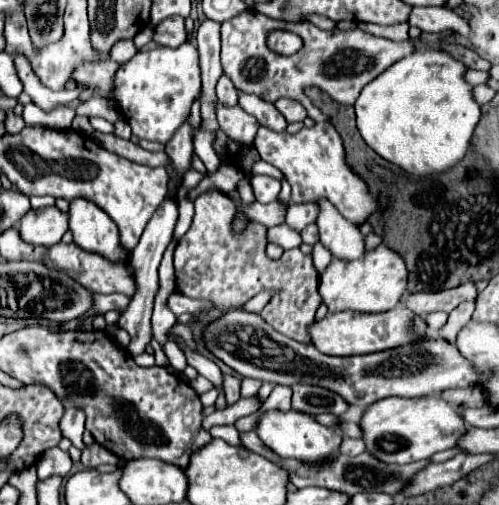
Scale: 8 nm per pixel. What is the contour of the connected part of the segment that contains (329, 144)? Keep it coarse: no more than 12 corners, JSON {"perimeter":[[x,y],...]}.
{"perimeter":[[330,123],[254,145],[286,175],[292,203],[324,197],[352,223],[380,209],[346,165]]}

